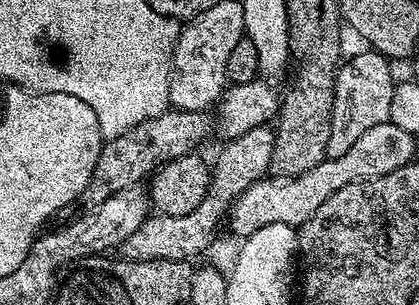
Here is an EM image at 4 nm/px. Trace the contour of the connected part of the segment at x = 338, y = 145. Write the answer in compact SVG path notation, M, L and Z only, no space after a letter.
M363 48L360 54L340 65L335 73L335 87L333 88L333 116L329 128L329 144L327 157L345 156L357 140L361 140L364 132L369 128L377 128L377 124L388 121L389 103L393 100L393 92L397 85L397 78L391 75L392 63L384 56L370 48Z

